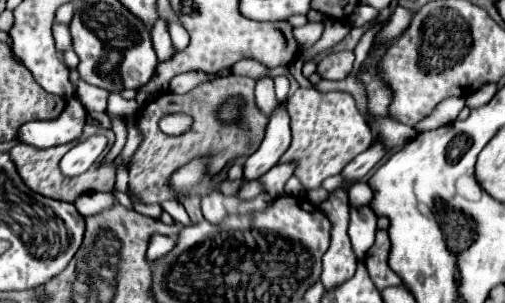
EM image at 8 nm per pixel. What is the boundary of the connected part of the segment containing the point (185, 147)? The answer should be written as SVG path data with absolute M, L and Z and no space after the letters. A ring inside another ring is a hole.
M227 75L221 77L213 83L205 83L201 87L195 87L191 93L185 95L173 95L173 93L161 93L159 97L151 99L147 105L143 105L137 113L137 123L143 133L143 143L137 149L131 165L129 165L129 187L135 191L141 201L165 201L165 199L175 199L177 193L171 189L169 179L173 171L179 167L187 165L189 161L197 157L209 157L207 171L221 171L229 161L239 159L239 157L249 157L255 149L257 143L261 141L261 135L265 133L265 123L267 117L261 115L253 103L253 79L251 77L239 77L239 75ZM229 99L241 99L245 103L245 123L221 123L215 119L215 103L225 103ZM183 111L195 119L193 127L179 135L179 137L169 137L161 133L157 127L159 119L167 113L177 113Z

